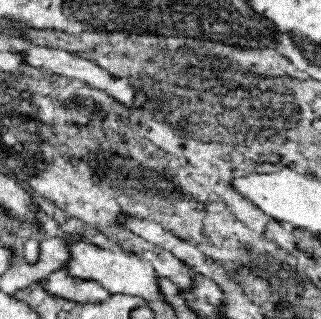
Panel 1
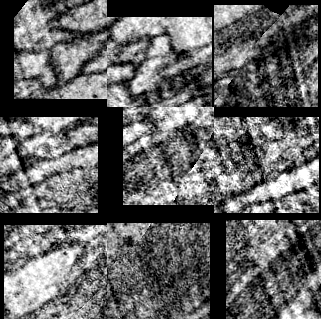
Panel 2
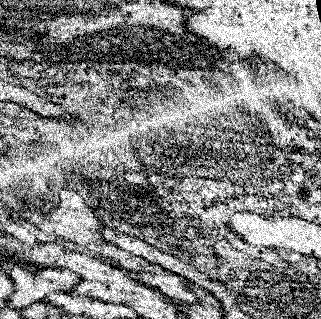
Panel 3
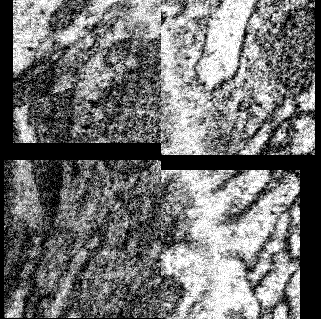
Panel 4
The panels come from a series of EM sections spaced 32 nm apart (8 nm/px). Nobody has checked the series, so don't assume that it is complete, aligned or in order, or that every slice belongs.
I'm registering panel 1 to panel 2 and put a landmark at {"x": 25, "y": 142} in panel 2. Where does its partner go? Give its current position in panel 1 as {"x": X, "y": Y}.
{"x": 172, "y": 282}

